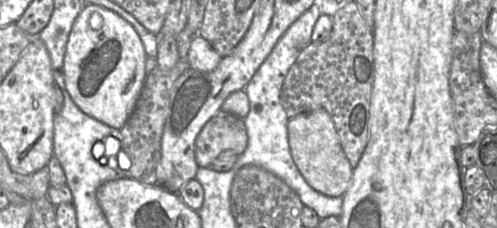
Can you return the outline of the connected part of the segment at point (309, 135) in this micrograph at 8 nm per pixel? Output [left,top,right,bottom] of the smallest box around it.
[288,108,353,197]

